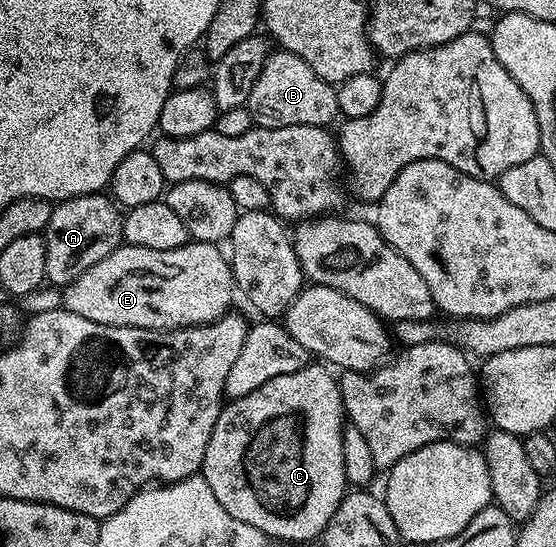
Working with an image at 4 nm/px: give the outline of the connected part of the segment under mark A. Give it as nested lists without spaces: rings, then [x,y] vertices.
[[[104,192],[79,195],[53,205],[51,219],[43,231],[47,247],[46,282],[50,286],[64,287],[79,279],[87,267],[95,267],[99,259],[115,252],[122,244],[122,214],[118,206]]]

